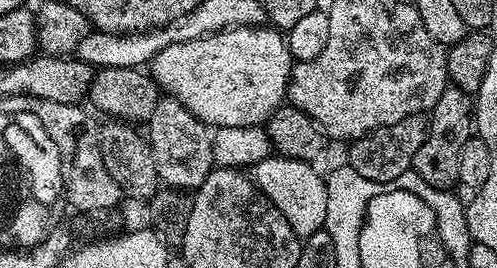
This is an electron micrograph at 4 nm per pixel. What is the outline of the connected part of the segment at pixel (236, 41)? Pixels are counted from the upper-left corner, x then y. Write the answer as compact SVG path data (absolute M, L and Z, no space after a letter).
M258 25L217 31L195 41L167 45L167 49L163 49L154 57L151 74L158 88L166 96L177 98L191 114L210 128L231 125L259 127L265 125L278 107L286 102L289 70L294 62L286 36L268 25Z

